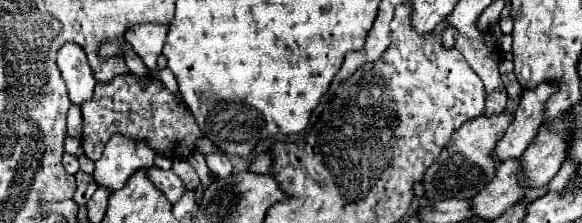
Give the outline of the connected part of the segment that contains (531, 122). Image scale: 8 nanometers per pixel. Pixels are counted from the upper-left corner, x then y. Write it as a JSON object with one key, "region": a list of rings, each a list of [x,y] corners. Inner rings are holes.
{"region":[[[540,83],[534,89],[524,89],[520,97],[520,105],[514,113],[514,123],[506,129],[504,137],[498,141],[494,155],[504,159],[516,159],[520,157],[526,147],[534,141],[538,127],[544,121],[544,105],[546,99],[554,93],[554,83]]]}

